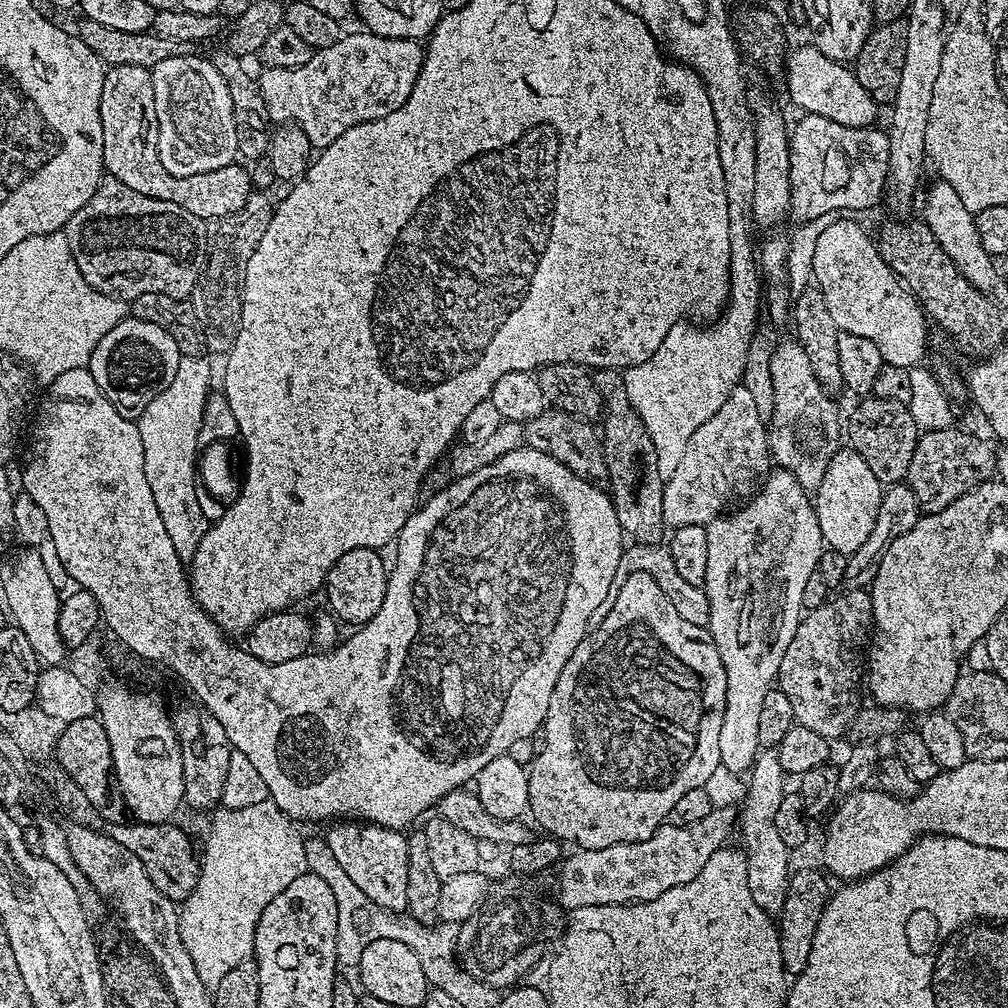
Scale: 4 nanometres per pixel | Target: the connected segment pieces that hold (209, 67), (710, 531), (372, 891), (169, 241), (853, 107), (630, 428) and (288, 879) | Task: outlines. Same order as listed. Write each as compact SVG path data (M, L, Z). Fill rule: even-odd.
M195 54L175 56L166 62L158 62L158 66L150 71L154 82L154 110L160 127L158 150L162 166L166 166L170 173L183 169L187 175L193 176L213 172L233 163L238 156L238 134L234 134L234 102L230 102L230 90L226 90L226 82L222 74L218 74L211 59L204 57L203 60Z
M783 470L769 471L768 479L751 499L723 516L715 516L706 525L705 532L708 559L703 590L710 602L707 629L726 666L726 714L722 718L722 734L718 737L718 754L721 765L734 773L744 774L751 769L754 757L761 751L760 723L764 720L764 699L777 683L782 654L786 654L786 646L790 646L800 625L806 578L817 571L826 545L809 493L796 481L794 474Z
M336 822L326 834L330 854L350 874L354 886L378 906L397 914L407 909L408 839L403 831L367 822Z
M105 175L100 181L98 190L90 198L90 202L82 210L78 210L69 218L66 235L70 242L70 250L74 254L74 262L78 262L78 270L82 270L82 278L94 290L98 290L107 296L114 296L117 300L131 302L138 299L142 294L166 294L175 300L188 300L200 275L204 273L204 264L208 261L208 249L210 247L210 228L205 221L200 220L190 210L182 210L182 206L174 206L174 202L162 202L158 198L150 198L146 194L138 194L138 190L130 190L122 182L118 182L113 176Z
M814 46L800 48L789 55L786 60L786 81L788 80L788 96L801 109L801 113L809 116L826 114L830 122L838 122L851 128L870 128L877 123L878 105L860 88L853 73L843 64L826 58Z
M601 368L595 373L594 379L604 403L602 439L604 461L608 471L606 484L610 489L612 504L616 507L618 522L621 529L635 543L659 545L666 536L666 525L662 514L665 477L661 476L658 470L654 442L650 442L646 426L630 406L623 375L614 368Z
M269 798L258 802L257 805L242 807L241 810L232 808L219 807L215 809L209 817L210 824L208 826L208 834L204 842L204 858L200 861L201 874L196 880L194 890L189 894L181 906L179 907L179 937L182 938L182 944L186 948L190 960L194 964L194 970L197 971L198 978L202 986L206 988L208 993L214 994L218 988L222 977L227 971L232 970L234 966L241 965L242 962L251 959L255 955L256 947L256 928L257 922L260 921L261 912L269 905L270 901L278 896L286 887L290 886L296 877L303 876L307 871L306 856L303 835L300 836L296 830L297 825L291 817L287 816L281 808Z

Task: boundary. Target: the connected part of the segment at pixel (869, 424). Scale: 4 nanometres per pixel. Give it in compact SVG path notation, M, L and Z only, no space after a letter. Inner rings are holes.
M869 395L859 401L860 405L846 420L846 436L852 439L850 448L865 459L874 472L875 478L884 486L901 483L910 470L910 462L914 457L918 429L911 417L908 405L902 402L889 402L887 398Z

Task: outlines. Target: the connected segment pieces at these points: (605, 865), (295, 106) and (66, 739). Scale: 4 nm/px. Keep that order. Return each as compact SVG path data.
M712 807L706 818L690 822L690 826L665 823L645 840L598 850L579 849L559 865L557 903L571 912L582 906L640 904L658 898L658 894L666 894L666 890L674 890L674 886L682 886L700 873L712 855L725 847L724 835L731 828L733 831L737 820L735 807Z
M367 30L359 31L352 32L349 36L348 33L341 35L340 40L334 42L334 46L313 51L306 66L298 66L294 70L264 68L262 74L259 73L258 83L269 121L280 126L300 128L302 134L310 138L313 149L323 150L330 146L330 142L342 138L346 130L362 122L386 118L386 114L401 108L418 82L420 67L424 65L425 45L419 40L399 40L376 36Z
M93 715L68 722L61 736L54 743L54 750L56 750L55 763L59 764L60 769L72 779L74 786L78 786L78 790L82 790L82 794L86 794L89 805L93 809L105 807L104 816L108 819L109 825L121 823L126 816L123 800L116 798L113 799L113 804L108 804L108 784L110 788L114 780L114 773L110 740L106 738L106 730L100 719Z

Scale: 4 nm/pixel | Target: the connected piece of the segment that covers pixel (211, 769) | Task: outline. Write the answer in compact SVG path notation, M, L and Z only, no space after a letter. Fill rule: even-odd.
M203 707L184 708L172 716L172 728L178 734L182 754L182 782L184 783L184 804L196 812L211 813L220 804L222 785L226 782L226 769L230 766L233 752L222 722L214 718Z

